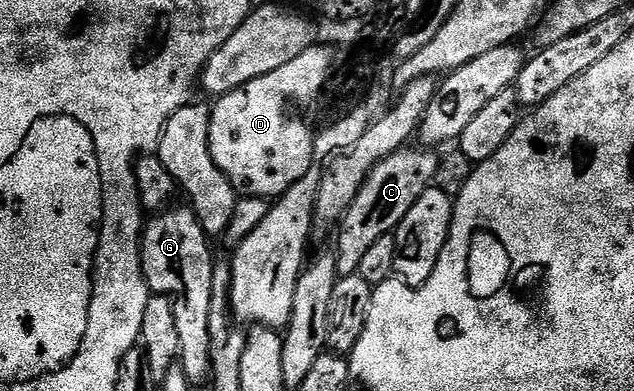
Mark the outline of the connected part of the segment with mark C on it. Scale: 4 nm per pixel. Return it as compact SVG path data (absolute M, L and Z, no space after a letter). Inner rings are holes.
M428 148L412 149L394 152L394 156L382 160L368 173L354 204L350 204L338 226L340 239L334 247L337 275L355 274L358 264L362 264L362 256L366 256L366 252L374 248L382 236L393 233L406 212L414 208L414 200L418 200L418 196L422 196L422 192L429 190L435 183L440 158L432 155L435 153Z

